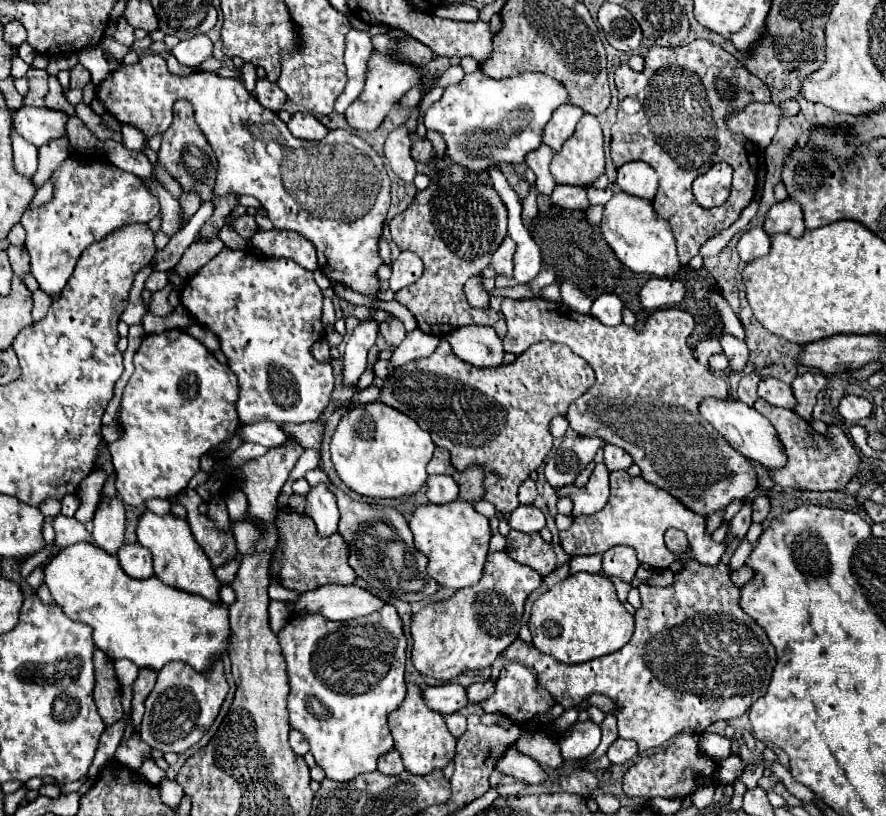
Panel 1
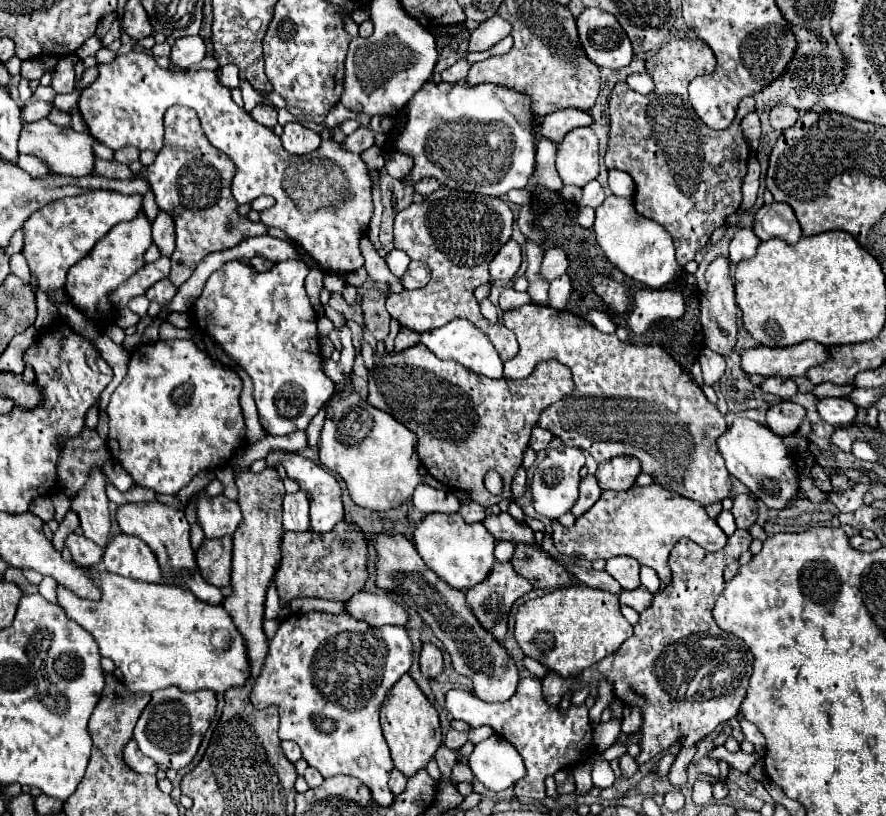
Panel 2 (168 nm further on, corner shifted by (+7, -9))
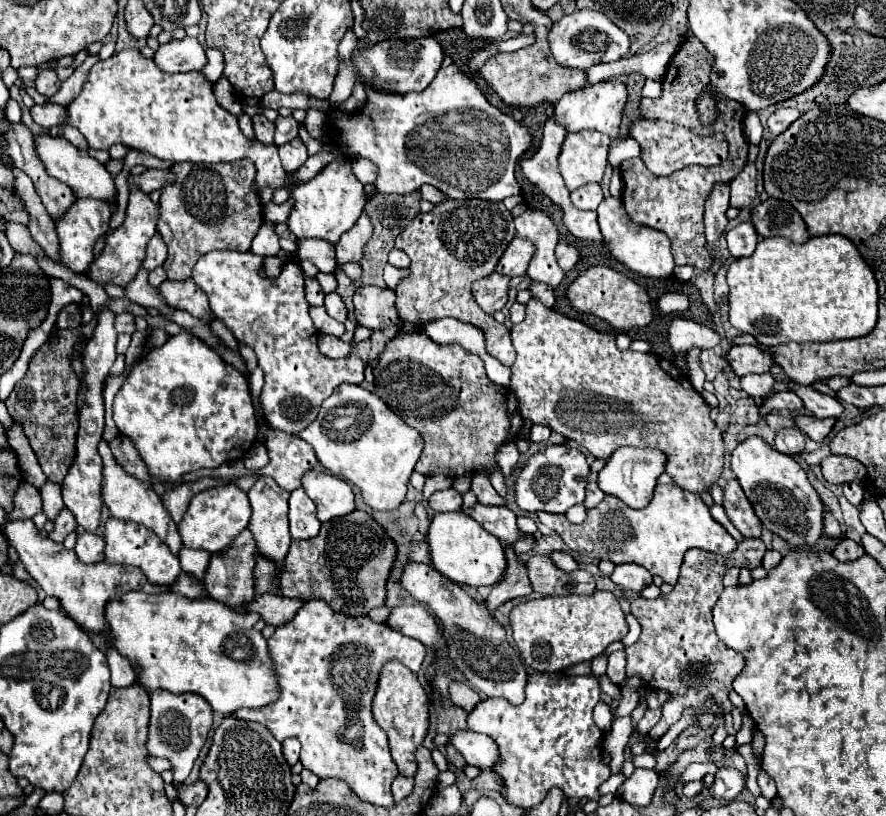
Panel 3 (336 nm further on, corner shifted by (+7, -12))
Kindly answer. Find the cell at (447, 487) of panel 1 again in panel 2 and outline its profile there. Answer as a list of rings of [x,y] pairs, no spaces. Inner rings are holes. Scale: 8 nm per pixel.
[[[423,482],[413,492],[413,504],[423,514],[429,514],[429,512],[451,514],[451,512],[459,510],[459,500],[453,492],[437,490],[437,488],[431,488],[429,484],[423,484]]]

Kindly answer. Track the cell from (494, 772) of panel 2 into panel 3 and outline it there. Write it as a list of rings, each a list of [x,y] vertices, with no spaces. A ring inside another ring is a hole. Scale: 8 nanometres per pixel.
[[[461,729],[453,733],[451,743],[455,745],[455,749],[461,751],[465,761],[477,767],[479,771],[493,771],[499,765],[501,753],[497,749],[497,743],[491,737]]]

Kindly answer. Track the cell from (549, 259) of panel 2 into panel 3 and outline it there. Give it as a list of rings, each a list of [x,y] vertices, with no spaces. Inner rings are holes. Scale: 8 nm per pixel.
[[[559,243],[555,249],[555,257],[557,257],[557,263],[561,265],[561,269],[569,271],[577,263],[577,249],[567,245],[567,243]]]

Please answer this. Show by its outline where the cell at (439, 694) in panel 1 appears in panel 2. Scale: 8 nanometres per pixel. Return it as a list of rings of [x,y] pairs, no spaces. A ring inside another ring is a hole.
[[[527,676],[519,680],[517,694],[509,702],[483,702],[475,694],[465,690],[449,690],[447,692],[447,710],[455,720],[463,720],[471,728],[491,726],[501,738],[511,742],[525,762],[525,776],[515,782],[515,794],[527,796],[533,800],[545,798],[545,778],[555,772],[575,766],[587,758],[587,752],[593,752],[593,728],[589,722],[589,708],[585,704],[567,708],[561,712],[557,706],[551,706],[543,698],[541,678]]]

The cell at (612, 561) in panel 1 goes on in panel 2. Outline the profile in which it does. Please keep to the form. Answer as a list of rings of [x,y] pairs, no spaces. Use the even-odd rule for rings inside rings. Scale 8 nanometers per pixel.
[[[617,556],[607,560],[607,572],[621,584],[623,590],[635,590],[639,582],[639,568],[641,564],[629,556]]]

